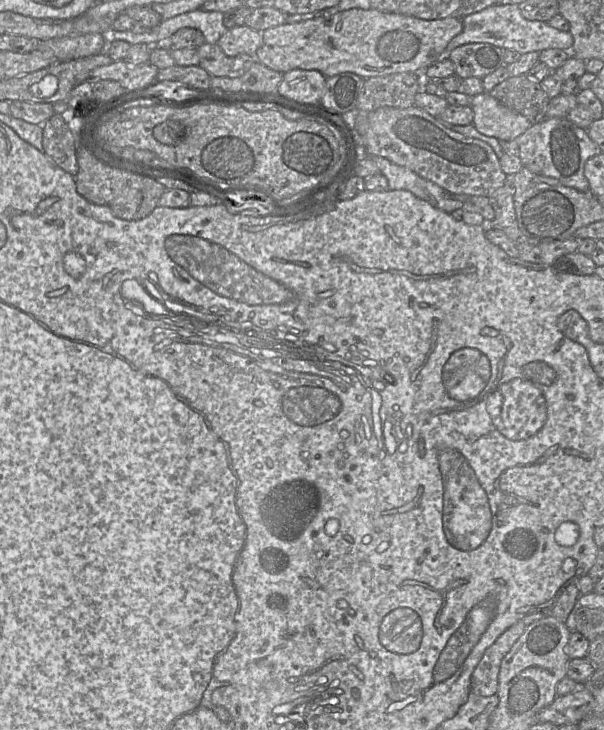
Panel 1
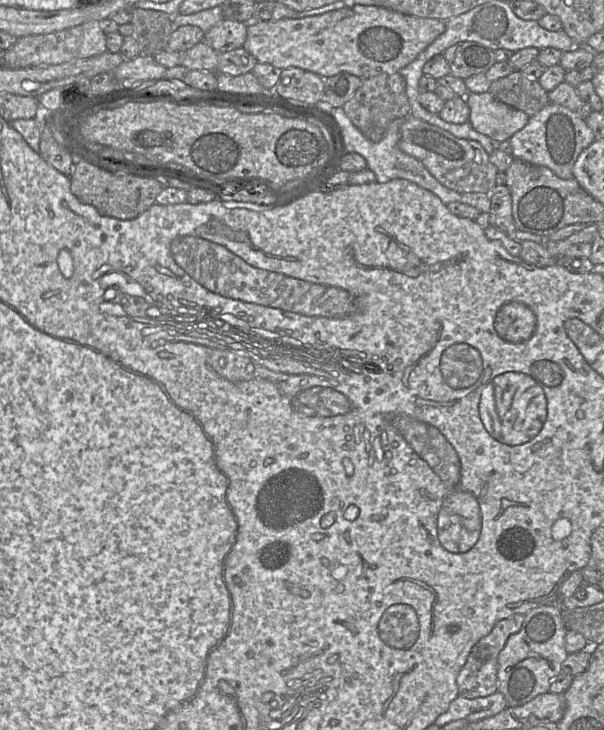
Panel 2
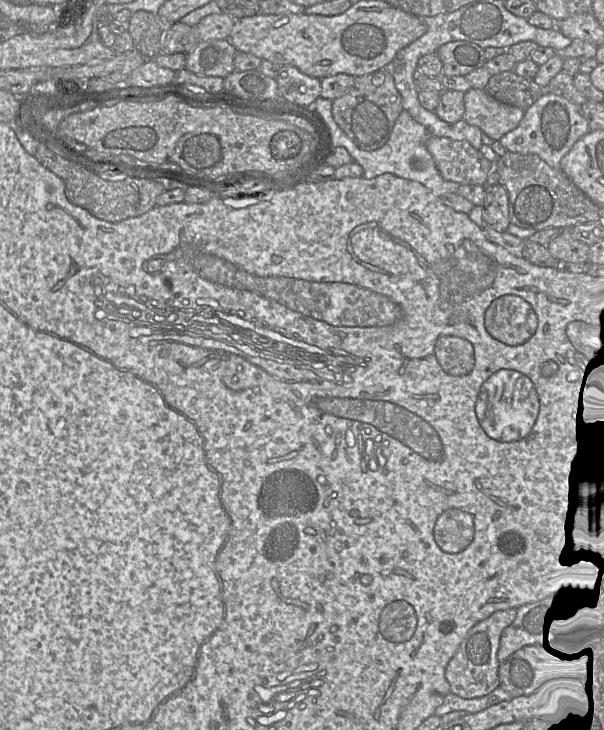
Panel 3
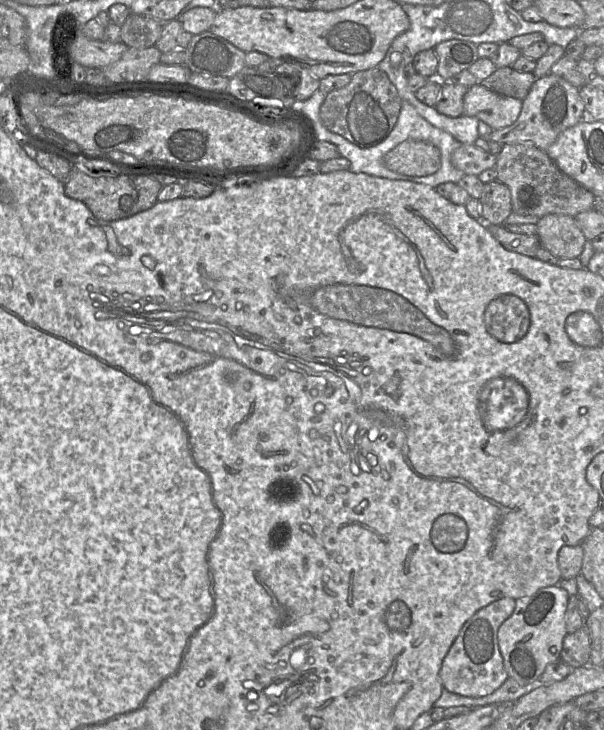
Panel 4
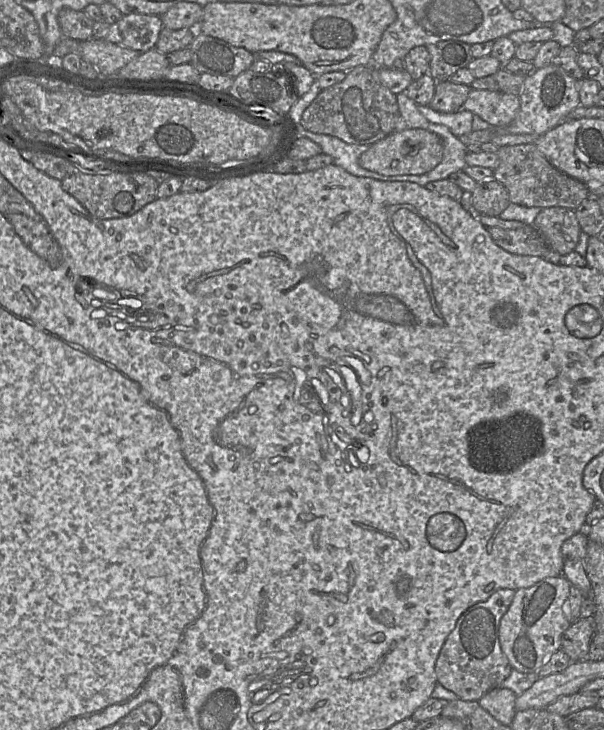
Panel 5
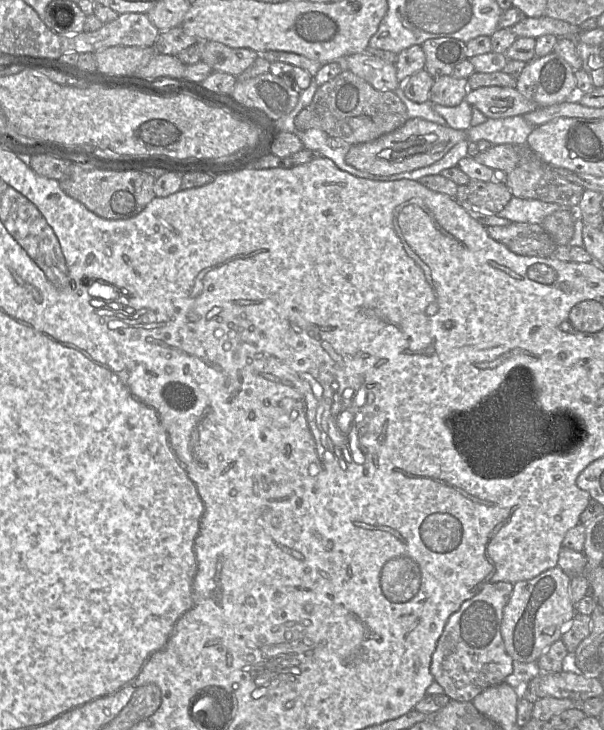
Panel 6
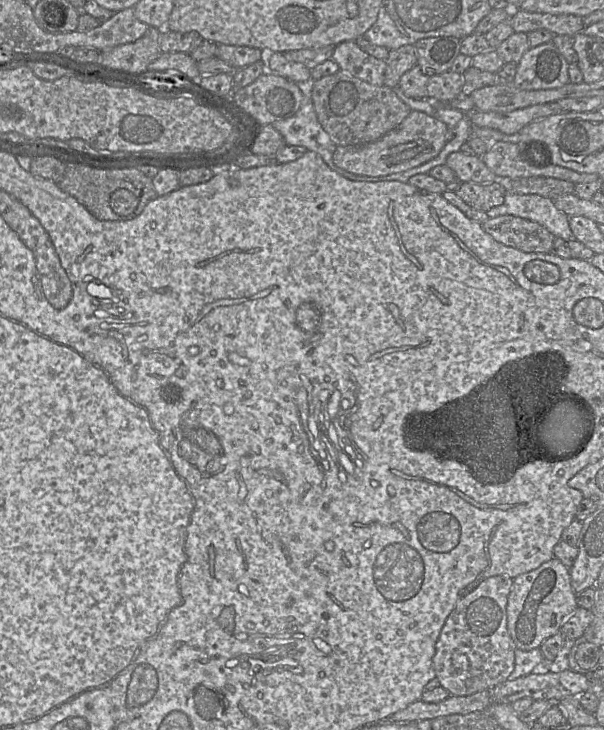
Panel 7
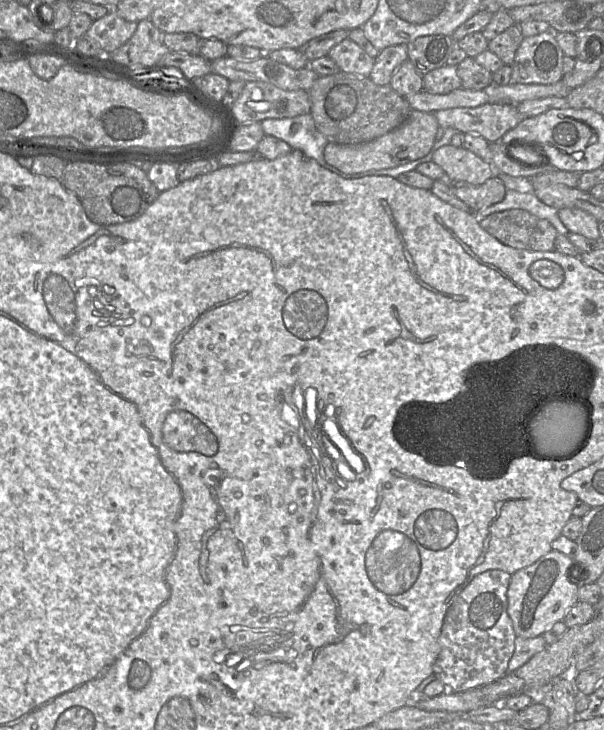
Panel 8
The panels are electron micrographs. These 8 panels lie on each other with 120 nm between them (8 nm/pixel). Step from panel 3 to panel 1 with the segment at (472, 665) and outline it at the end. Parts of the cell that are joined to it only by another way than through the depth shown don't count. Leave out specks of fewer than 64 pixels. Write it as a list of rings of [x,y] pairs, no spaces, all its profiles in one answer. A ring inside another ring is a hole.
[[[518,621],[505,630],[485,650],[471,676],[471,692],[484,697],[497,694],[501,661],[522,635],[525,628],[526,625],[523,621]]]

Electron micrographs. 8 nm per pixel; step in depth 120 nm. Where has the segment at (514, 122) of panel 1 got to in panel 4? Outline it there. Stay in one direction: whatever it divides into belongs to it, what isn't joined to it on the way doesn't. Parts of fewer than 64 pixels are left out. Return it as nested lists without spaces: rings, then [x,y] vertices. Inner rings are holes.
[[[479,83],[468,88],[463,101],[463,115],[477,118],[492,130],[512,125],[521,108],[522,101],[496,94]]]

